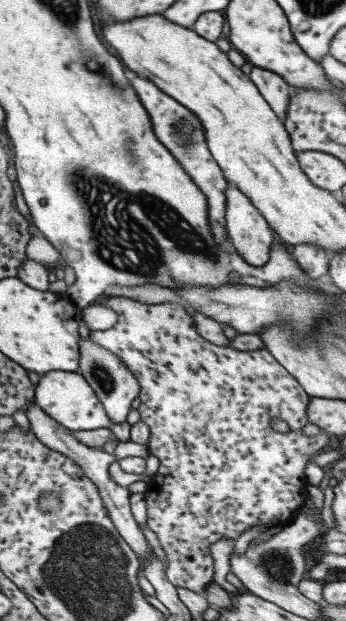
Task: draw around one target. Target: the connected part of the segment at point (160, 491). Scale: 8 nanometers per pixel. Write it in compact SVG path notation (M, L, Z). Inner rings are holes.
M103 296L94 304L110 307L117 315L117 322L109 330L90 332L92 344L98 344L98 346L102 346L102 350L108 350L110 354L114 354L120 362L129 366L134 378L138 380L141 404L137 410L140 413L141 421L148 425L151 432L147 444L148 452L150 456L153 454L160 462L158 471L148 481L144 495L147 502L148 528L157 534L168 560L165 575L174 586L192 590L194 593L204 594L210 582L214 581L212 578L214 576L214 561L212 560L212 555L210 555L210 545L213 542L224 537L236 540L246 529L258 523L269 524L268 528L277 524L284 526L284 524L299 515L299 510L305 504L306 497L308 497L306 492L308 482L305 477L306 465L314 456L322 452L330 440L330 434L322 430L316 436L304 436L301 433L301 428L309 423L307 406L312 396L306 394L306 390L302 389L302 386L270 355L267 349L251 351L250 353L245 351L235 352L230 348L226 348L226 346L216 346L216 344L208 342L206 338L198 335L193 315L188 314L186 309L178 303L146 304L127 297ZM275 418L285 420L290 427L290 431L286 433L274 431L271 424Z

